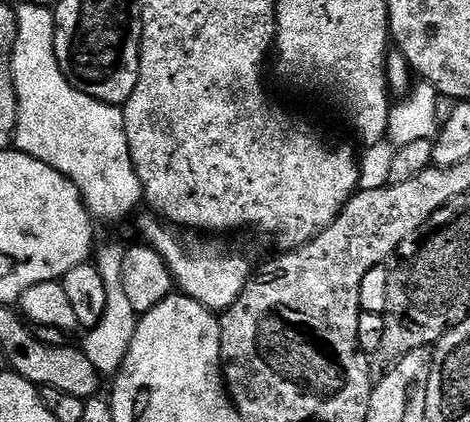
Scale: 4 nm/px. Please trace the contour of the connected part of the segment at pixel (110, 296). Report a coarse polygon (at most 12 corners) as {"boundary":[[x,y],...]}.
{"boundary":[[105,246],[95,265],[107,309],[79,348],[102,376],[115,376],[139,315],[123,288],[125,250]]}

